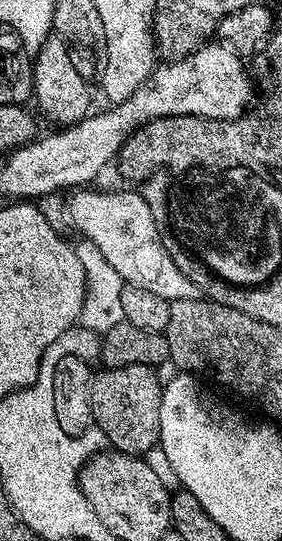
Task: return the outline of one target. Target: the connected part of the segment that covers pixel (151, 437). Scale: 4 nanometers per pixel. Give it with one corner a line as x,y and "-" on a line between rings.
138,363
105,367
93,375
91,413
94,424
105,436
108,446
123,455
144,456
158,446
161,437
161,388
154,368

